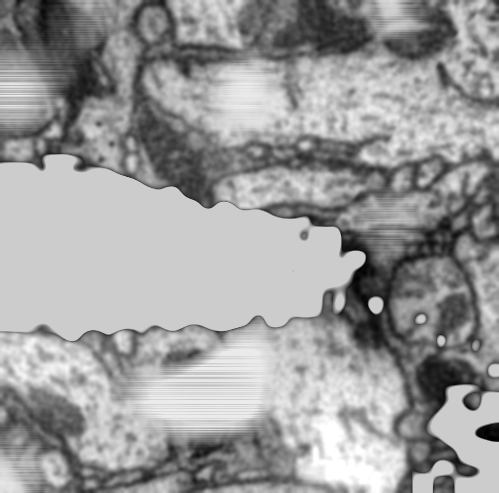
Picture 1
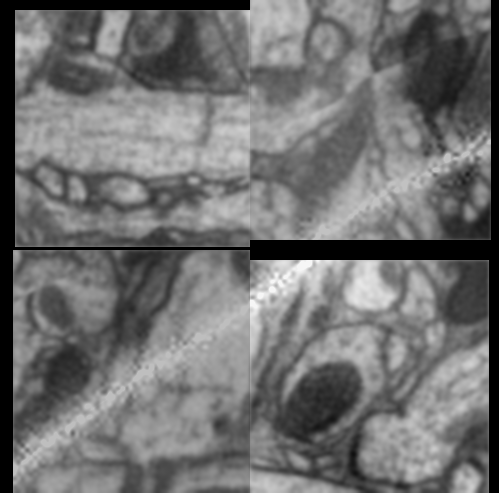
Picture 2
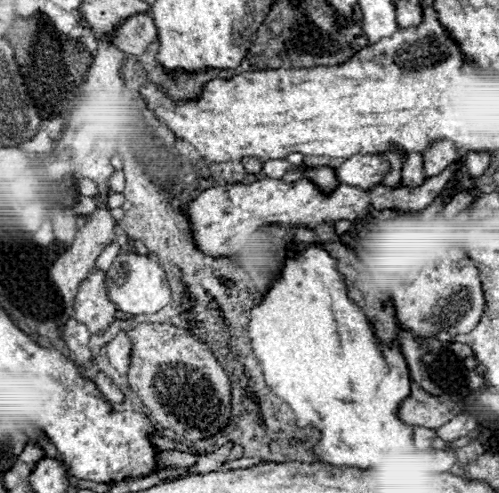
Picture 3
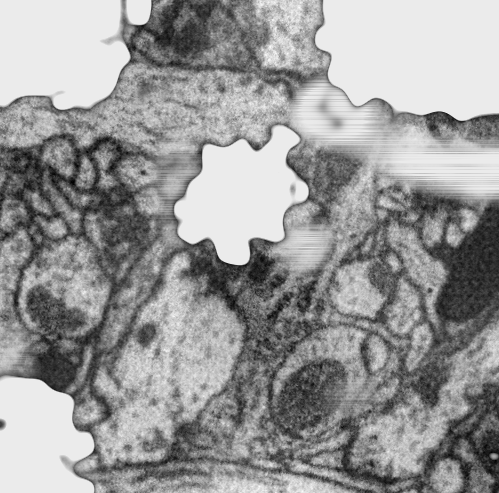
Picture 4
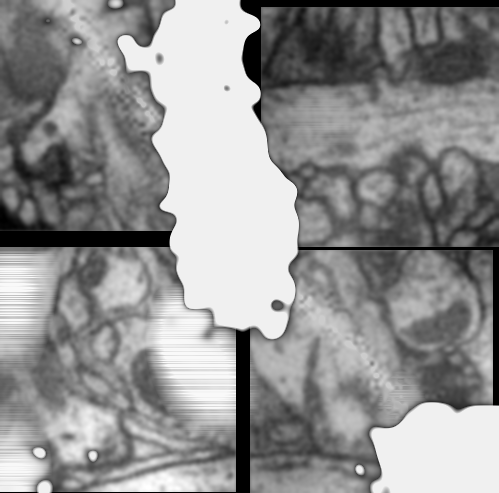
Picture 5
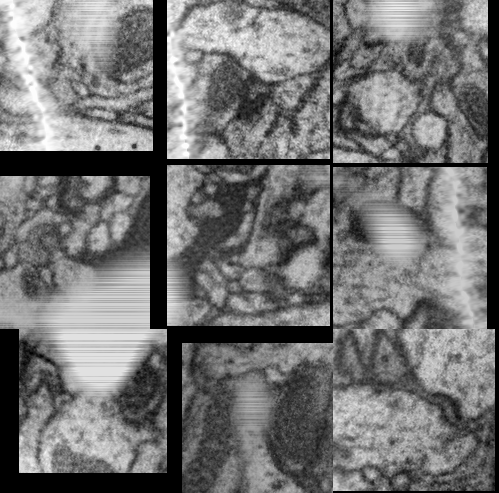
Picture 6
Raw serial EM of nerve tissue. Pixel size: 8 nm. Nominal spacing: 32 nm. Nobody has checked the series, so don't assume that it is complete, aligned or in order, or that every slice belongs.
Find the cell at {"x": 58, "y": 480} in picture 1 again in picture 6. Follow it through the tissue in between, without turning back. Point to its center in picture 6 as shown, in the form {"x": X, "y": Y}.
{"x": 430, "y": 131}

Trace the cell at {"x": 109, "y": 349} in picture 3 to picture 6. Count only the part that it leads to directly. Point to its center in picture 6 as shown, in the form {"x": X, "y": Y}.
{"x": 358, "y": 12}

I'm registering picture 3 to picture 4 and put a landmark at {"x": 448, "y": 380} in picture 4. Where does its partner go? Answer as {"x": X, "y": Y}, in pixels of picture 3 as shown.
{"x": 50, "y": 380}

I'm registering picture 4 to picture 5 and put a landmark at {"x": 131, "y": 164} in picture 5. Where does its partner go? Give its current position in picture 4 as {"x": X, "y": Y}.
{"x": 350, "y": 189}

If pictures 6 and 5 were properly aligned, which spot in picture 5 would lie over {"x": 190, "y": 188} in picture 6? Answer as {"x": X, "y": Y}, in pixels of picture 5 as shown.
{"x": 474, "y": 359}

